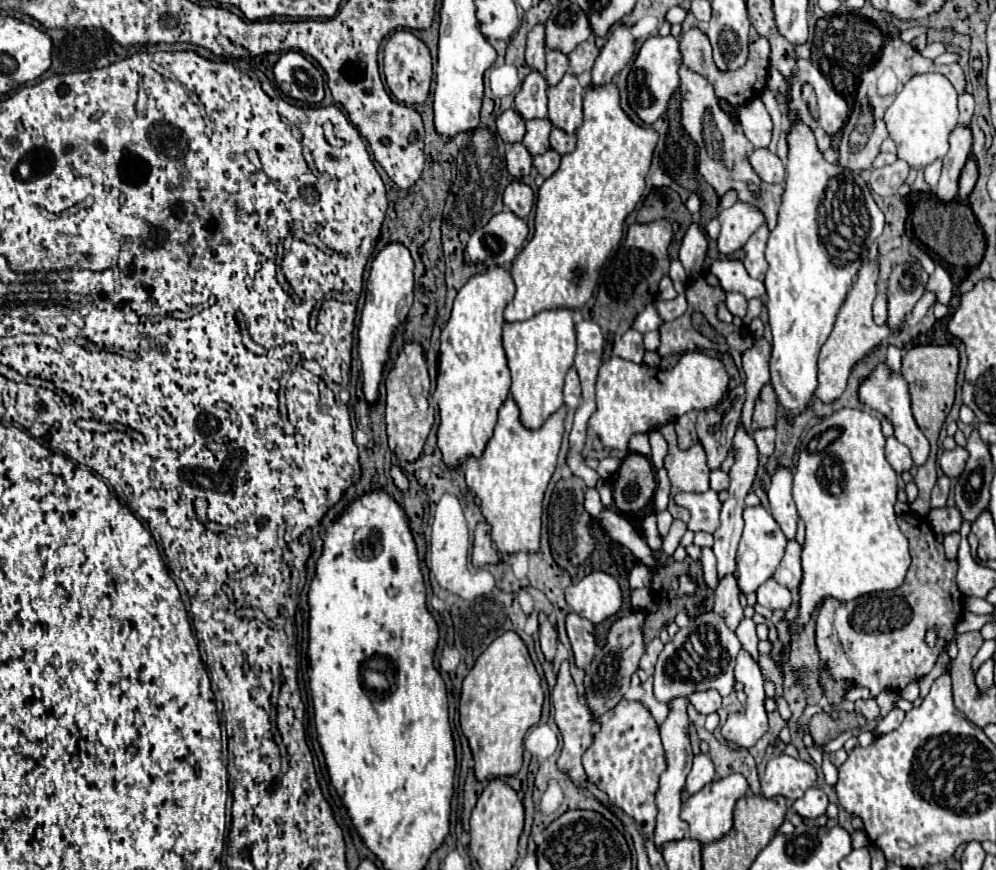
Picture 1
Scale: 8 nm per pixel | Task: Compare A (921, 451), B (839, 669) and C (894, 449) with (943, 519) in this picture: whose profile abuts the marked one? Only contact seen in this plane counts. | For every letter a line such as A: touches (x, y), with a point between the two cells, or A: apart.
A: apart
B: touches (930, 525)
C: apart

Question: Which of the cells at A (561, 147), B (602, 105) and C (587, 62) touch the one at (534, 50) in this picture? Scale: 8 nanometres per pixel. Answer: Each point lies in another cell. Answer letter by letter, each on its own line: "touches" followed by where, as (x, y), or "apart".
A: apart
B: apart
C: apart

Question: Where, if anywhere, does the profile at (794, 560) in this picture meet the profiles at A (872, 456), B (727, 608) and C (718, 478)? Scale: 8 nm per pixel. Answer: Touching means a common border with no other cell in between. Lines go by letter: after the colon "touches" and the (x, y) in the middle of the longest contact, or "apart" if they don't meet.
A: touches (801, 567)
B: apart
C: apart

